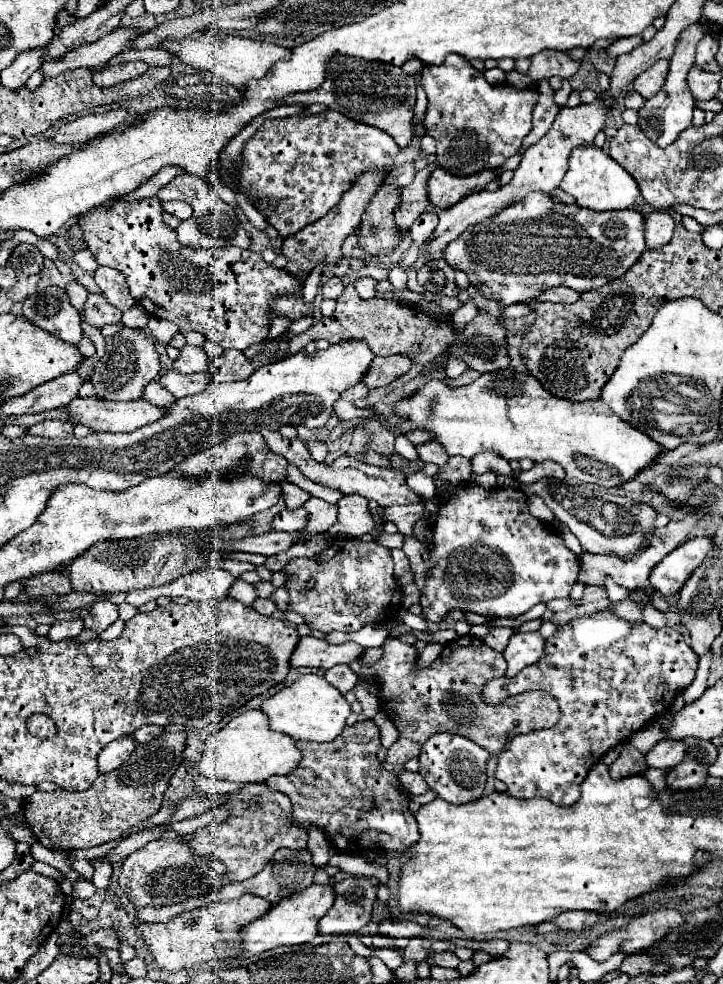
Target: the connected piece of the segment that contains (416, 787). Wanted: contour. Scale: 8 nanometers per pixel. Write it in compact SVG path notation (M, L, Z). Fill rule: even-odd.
M404 770L398 774L398 780L400 784L410 792L410 794L424 794L428 790L428 784L424 782L424 778L418 774L418 772L410 772L410 770Z

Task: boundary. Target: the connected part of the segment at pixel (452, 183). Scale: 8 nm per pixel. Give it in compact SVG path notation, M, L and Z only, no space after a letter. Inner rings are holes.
M436 168L436 172L430 174L428 180L428 200L432 206L436 208L450 208L456 202L460 202L462 198L484 190L488 182L494 180L494 176L498 174L498 170L486 170L486 172L478 172L474 176L464 176L464 178L456 178L448 172L444 172L442 168Z

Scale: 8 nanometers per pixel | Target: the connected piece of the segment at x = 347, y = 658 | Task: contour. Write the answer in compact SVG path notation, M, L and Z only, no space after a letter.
M302 636L298 640L298 648L294 648L294 656L290 658L292 668L332 668L336 664L350 664L356 660L364 648L356 642L344 642L340 646L332 646L326 640L318 640L314 636Z

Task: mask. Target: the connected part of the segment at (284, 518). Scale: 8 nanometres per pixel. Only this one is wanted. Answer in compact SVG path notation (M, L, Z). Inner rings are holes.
M296 508L296 510L282 510L274 516L272 520L272 530L282 530L282 532L298 532L304 528L308 520L308 512L304 508Z

